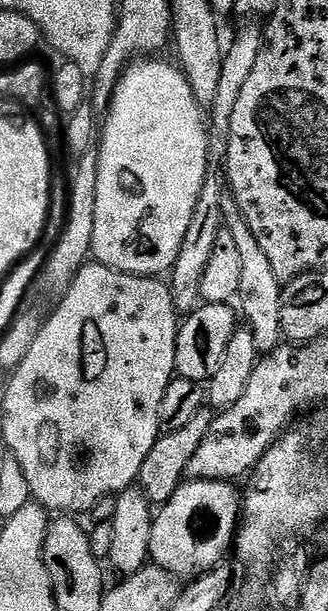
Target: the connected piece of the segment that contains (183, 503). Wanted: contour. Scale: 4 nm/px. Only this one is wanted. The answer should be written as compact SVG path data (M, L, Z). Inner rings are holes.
M193 479L183 480L182 486L172 495L172 499L168 499L165 505L161 506L155 512L154 522L152 523L152 539L150 540L150 561L153 564L158 565L164 571L168 571L174 577L179 579L195 579L202 574L208 572L210 569L217 567L218 564L225 562L228 555L226 552L231 552L232 546L236 541L236 534L240 524L240 518L242 515L242 498L239 490L234 490L235 486L228 481L195 481Z

